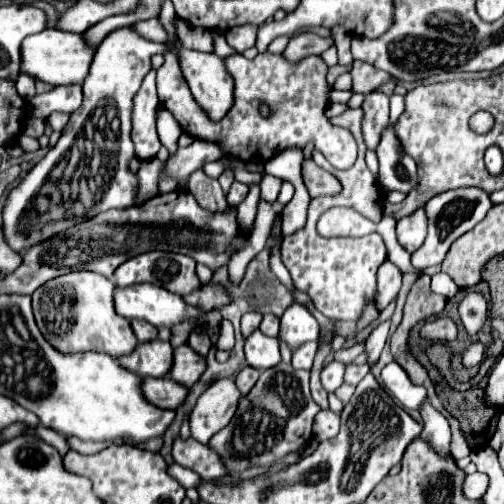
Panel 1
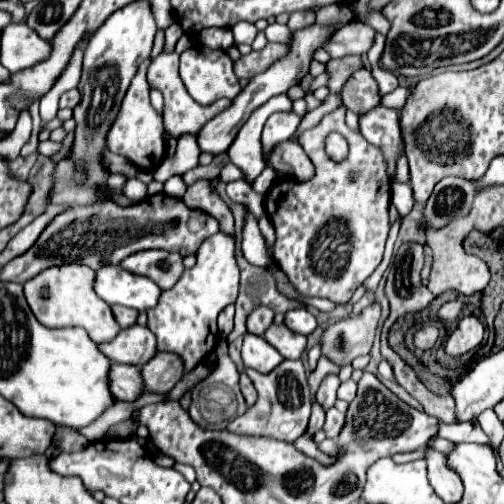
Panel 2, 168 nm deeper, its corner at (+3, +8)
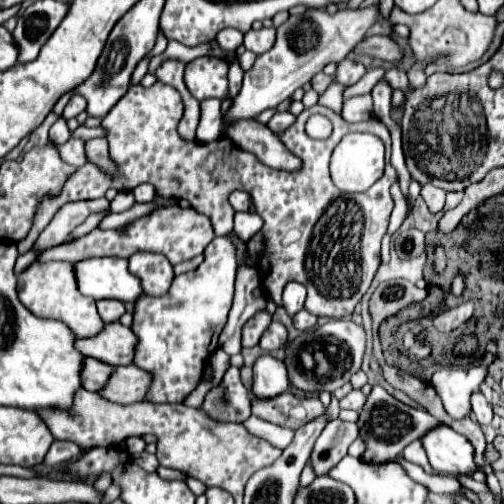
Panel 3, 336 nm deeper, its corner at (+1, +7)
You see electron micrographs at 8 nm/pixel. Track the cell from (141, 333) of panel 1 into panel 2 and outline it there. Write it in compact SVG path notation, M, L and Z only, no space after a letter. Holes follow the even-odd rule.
M111 306L113 314L115 314L115 320L121 328L129 328L133 324L137 324L137 316L139 312L133 312L133 308L125 308L125 306Z

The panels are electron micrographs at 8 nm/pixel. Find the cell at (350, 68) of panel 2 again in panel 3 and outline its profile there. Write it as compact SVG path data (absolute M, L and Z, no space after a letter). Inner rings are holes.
M317 73L313 79L311 79L311 87L321 95L329 85L333 83L333 77L325 75L325 73Z

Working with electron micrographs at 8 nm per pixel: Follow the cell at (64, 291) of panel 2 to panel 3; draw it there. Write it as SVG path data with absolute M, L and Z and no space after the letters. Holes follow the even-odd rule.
M35 261L31 263L19 277L17 277L17 293L19 293L19 301L37 317L43 319L57 319L63 321L73 333L75 337L93 337L99 333L99 329L103 329L103 321L97 313L95 307L95 299L91 297L83 297L77 289L75 283L75 273L71 269L71 263L67 261Z

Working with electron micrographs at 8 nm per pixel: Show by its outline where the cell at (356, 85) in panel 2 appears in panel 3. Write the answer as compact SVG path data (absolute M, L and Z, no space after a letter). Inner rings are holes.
M343 59L337 63L337 71L335 71L335 81L343 83L343 85L353 85L357 83L363 75L365 75L365 67L353 59Z

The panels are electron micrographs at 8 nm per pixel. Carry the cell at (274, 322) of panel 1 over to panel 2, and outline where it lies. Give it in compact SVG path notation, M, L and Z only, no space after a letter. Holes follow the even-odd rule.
M267 306L255 308L247 318L247 330L257 336L263 336L267 332L269 324L273 324L273 310Z

